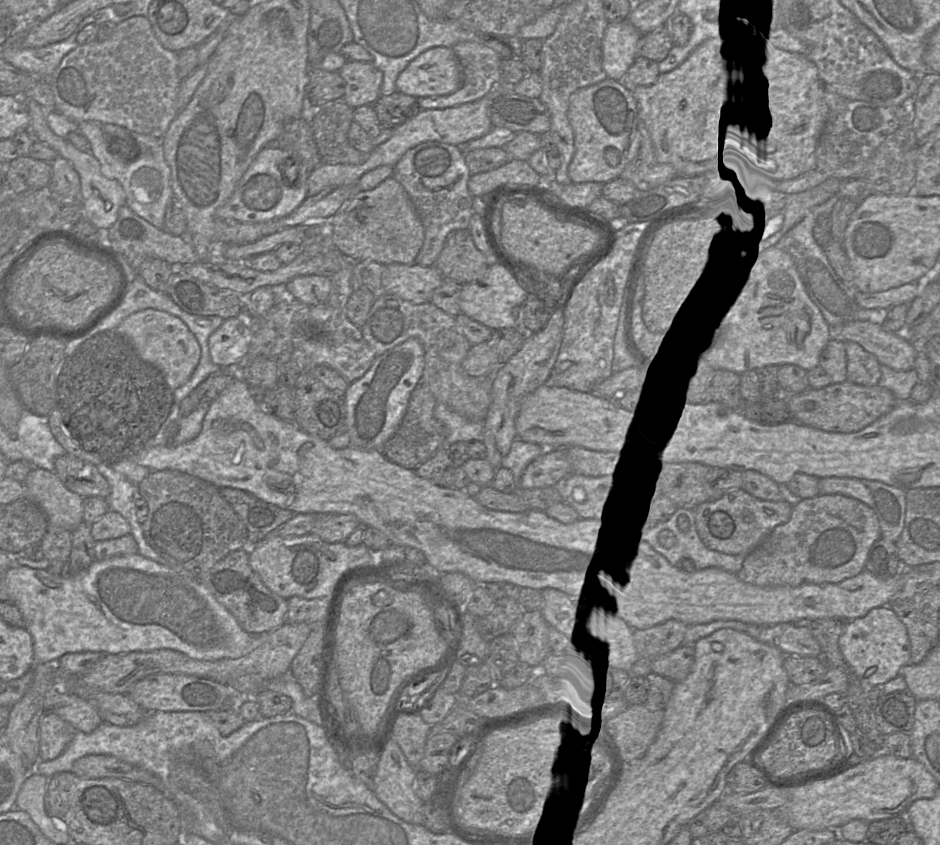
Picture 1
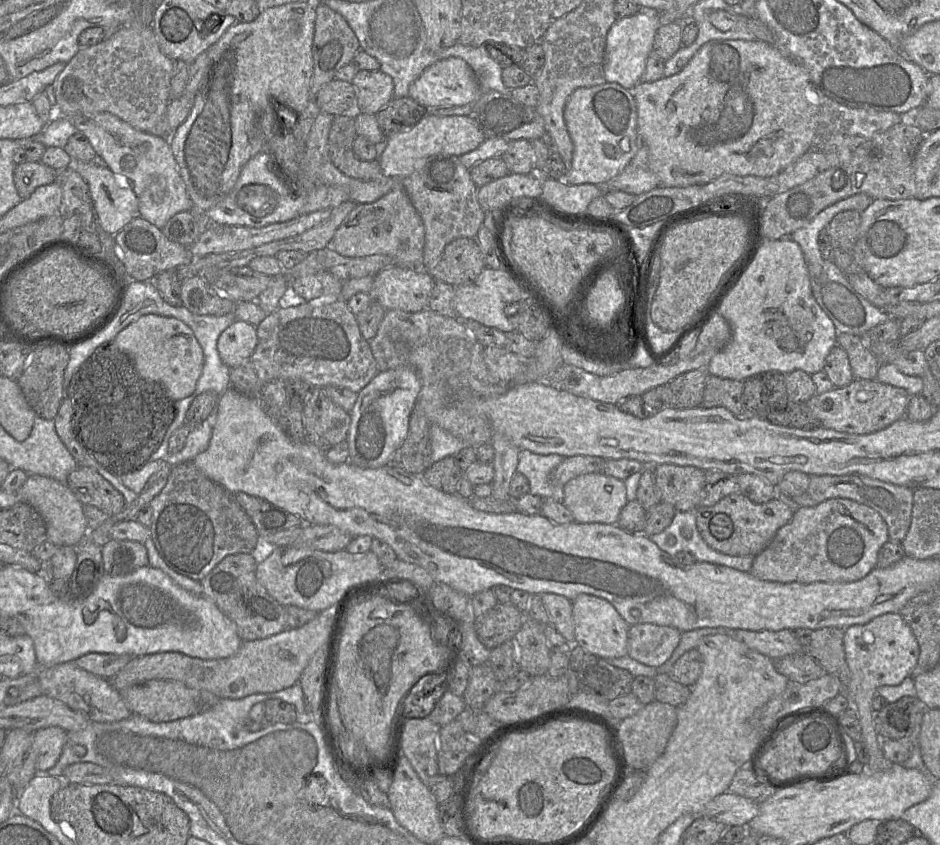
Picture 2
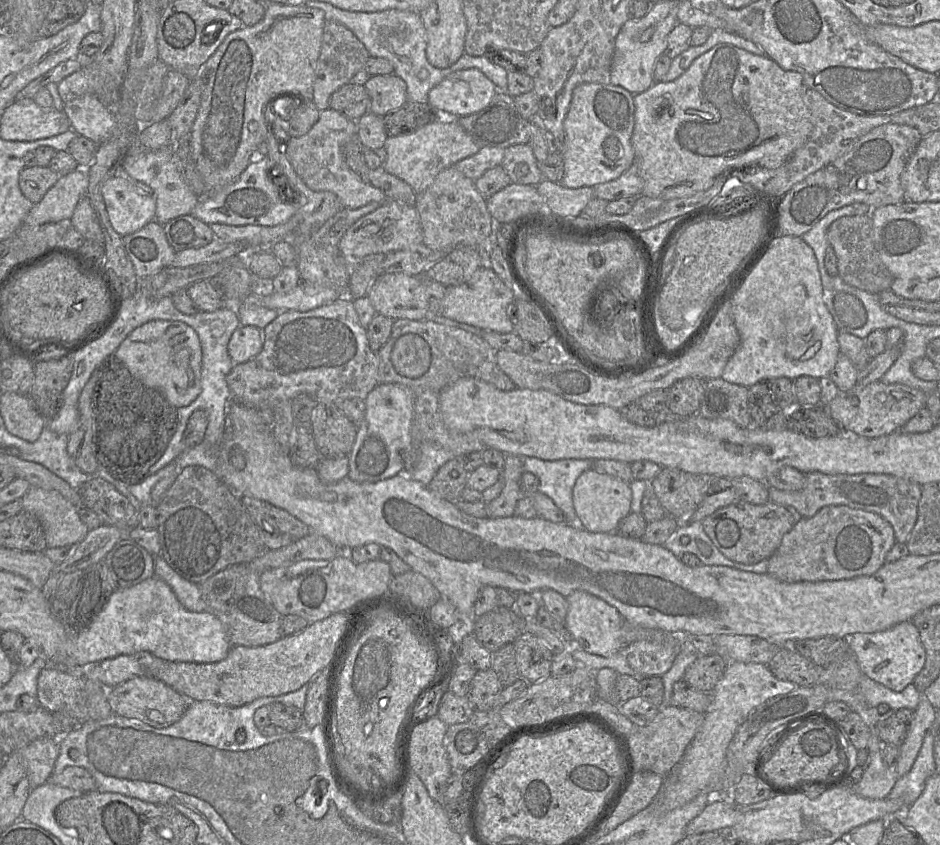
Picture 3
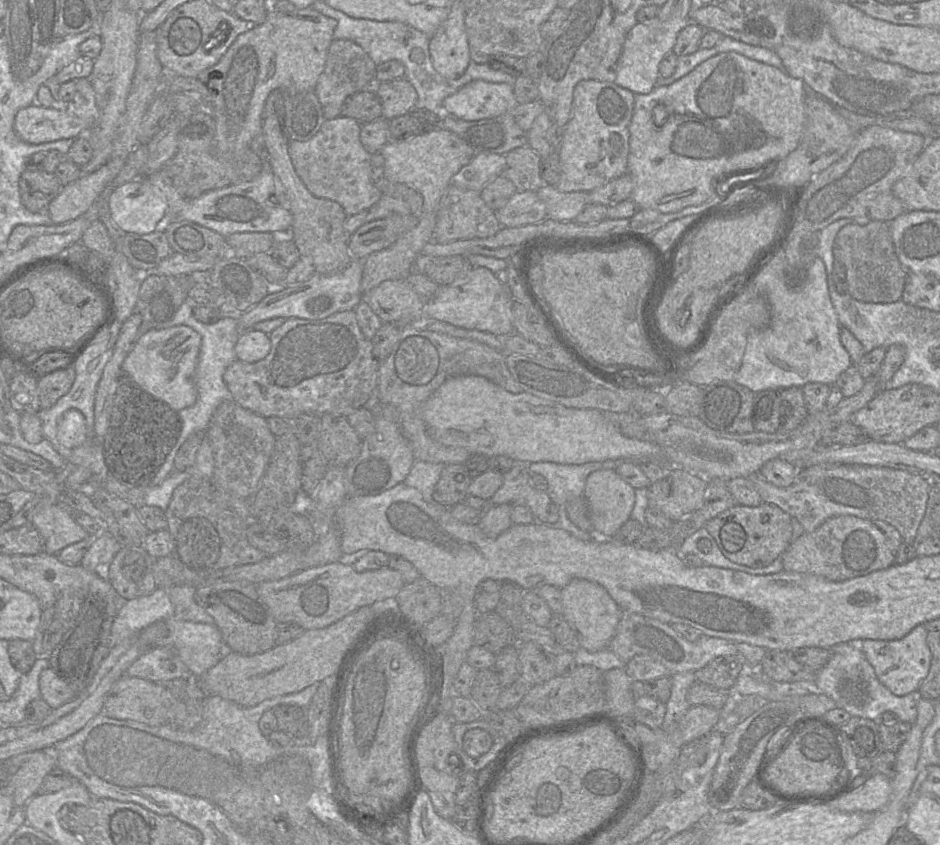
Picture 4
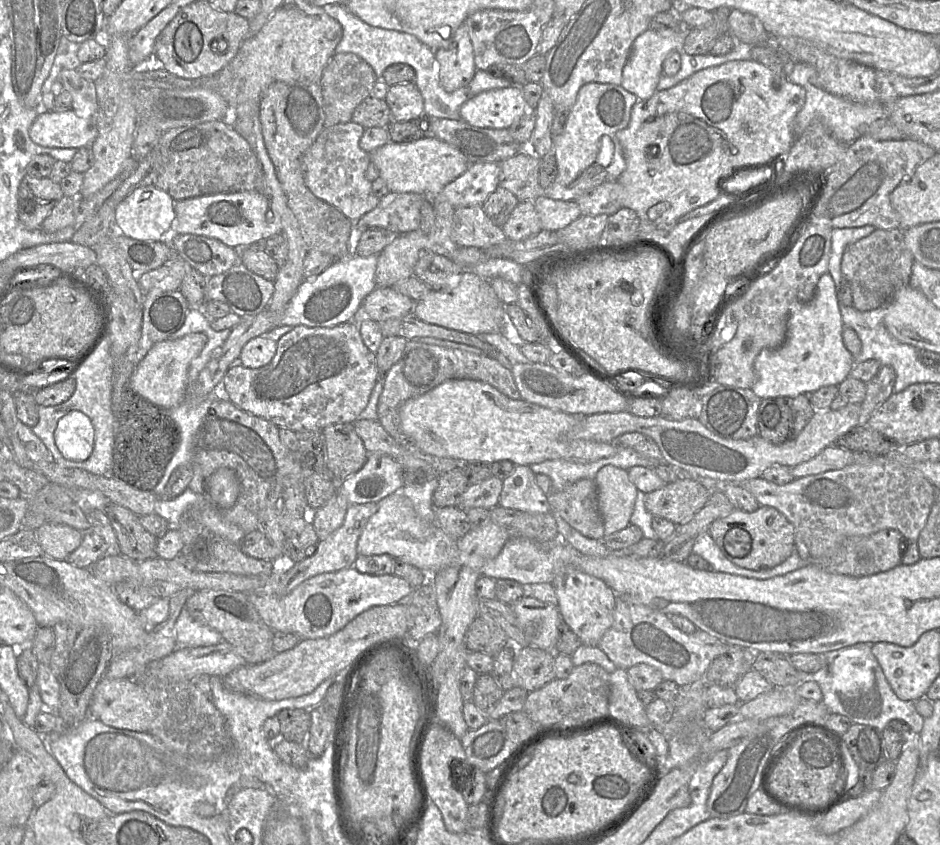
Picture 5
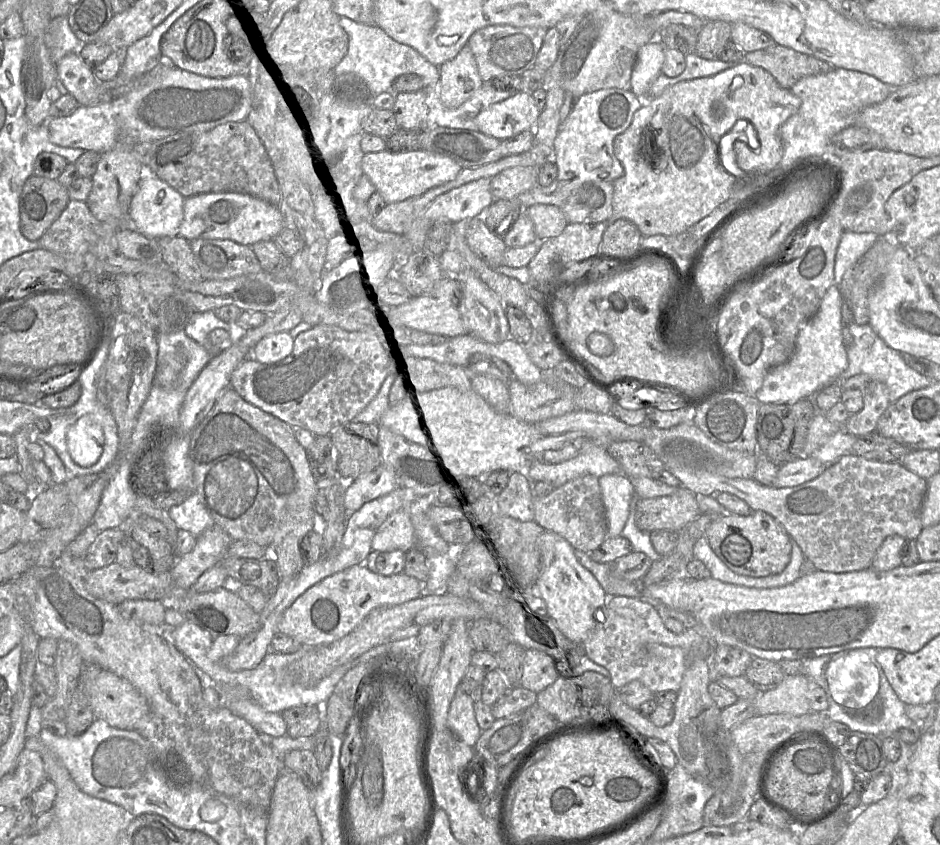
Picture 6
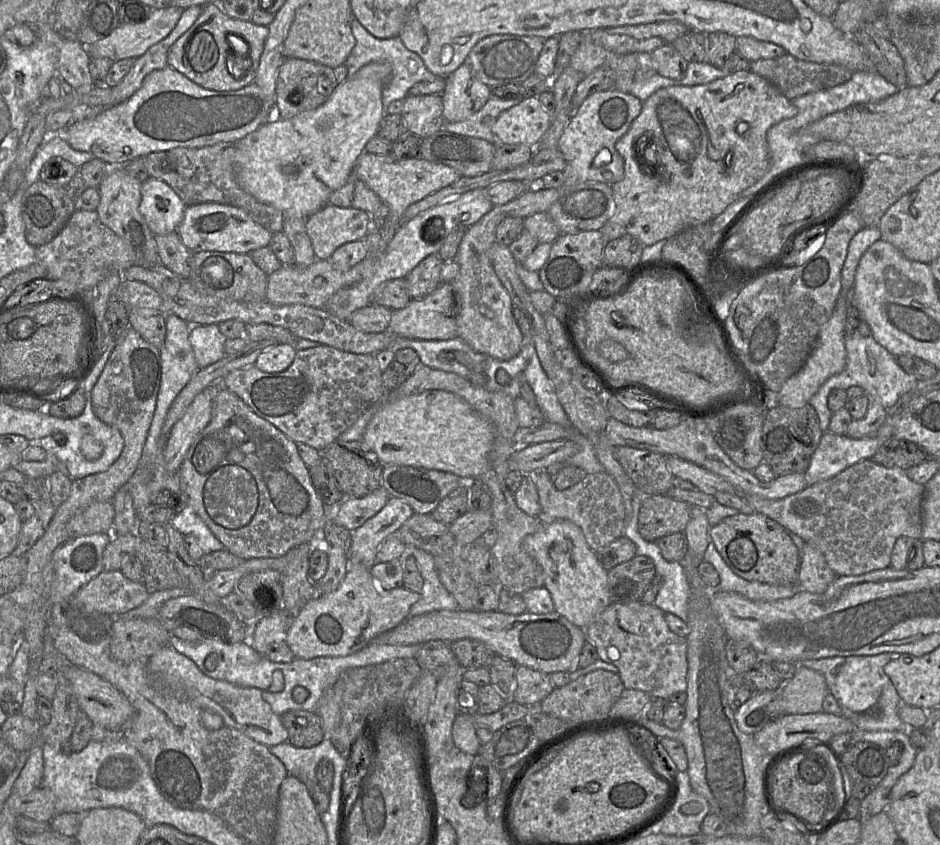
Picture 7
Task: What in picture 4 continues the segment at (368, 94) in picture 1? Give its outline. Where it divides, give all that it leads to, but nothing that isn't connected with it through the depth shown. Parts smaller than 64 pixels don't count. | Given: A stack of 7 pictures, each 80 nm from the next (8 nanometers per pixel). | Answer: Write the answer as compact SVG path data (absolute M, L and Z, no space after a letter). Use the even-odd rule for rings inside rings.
M404 78L380 82L376 95L381 101L382 117L388 121L406 114L418 100L415 88Z

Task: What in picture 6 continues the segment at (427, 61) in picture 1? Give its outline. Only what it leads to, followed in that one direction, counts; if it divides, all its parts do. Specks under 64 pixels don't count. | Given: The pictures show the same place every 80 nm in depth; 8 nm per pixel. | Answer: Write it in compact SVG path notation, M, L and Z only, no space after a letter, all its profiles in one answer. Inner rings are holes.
M518 91L483 109L476 124L480 132L504 141L533 129L540 112L531 94Z

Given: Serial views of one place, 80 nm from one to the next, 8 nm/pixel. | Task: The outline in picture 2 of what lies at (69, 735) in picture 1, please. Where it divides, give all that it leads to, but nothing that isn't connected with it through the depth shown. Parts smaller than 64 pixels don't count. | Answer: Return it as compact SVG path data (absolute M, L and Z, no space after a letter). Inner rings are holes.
M59 727L42 728L34 733L33 749L35 751L36 774L46 772L59 759L68 733Z

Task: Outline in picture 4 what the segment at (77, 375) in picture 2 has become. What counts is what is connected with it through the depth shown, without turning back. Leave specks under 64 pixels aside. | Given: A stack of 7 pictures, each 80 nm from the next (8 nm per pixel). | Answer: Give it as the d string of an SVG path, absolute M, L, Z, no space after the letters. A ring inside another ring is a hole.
M124 370L118 374L109 426L103 438L108 473L124 485L147 488L177 443L182 421L177 411L143 390Z

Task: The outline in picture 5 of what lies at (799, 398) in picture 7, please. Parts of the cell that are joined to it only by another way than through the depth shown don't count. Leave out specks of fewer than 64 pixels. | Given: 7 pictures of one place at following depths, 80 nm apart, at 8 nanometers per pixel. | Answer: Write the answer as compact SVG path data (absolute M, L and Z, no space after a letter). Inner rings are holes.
M829 273L817 284L814 298L807 303L790 306L784 343L776 349L763 349L754 361L756 381L752 391L760 399L810 396L825 386L838 386L850 376L854 357L845 347L837 288Z

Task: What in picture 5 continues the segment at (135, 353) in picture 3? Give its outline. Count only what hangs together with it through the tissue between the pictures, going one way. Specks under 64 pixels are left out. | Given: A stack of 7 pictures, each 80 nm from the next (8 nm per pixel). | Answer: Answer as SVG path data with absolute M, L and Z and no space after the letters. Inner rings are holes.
M190 333L180 338L155 343L136 365L130 377L130 387L162 408L169 409L179 405L185 398L189 366L203 349L206 341L205 334Z

